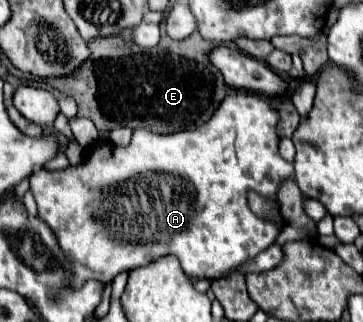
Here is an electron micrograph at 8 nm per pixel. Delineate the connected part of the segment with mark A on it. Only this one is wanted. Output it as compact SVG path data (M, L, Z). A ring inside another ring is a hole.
M233 93L223 99L215 115L203 127L157 135L135 129L129 147L115 147L109 141L97 143L87 151L89 157L63 171L39 169L29 177L31 193L39 207L39 217L55 231L61 249L73 263L73 283L99 279L113 281L121 271L149 265L163 255L175 255L185 273L193 277L221 277L243 261L273 245L279 229L259 219L247 205L247 189L277 197L279 183L293 175L293 165L279 153L275 125L279 113L265 97L255 93Z

